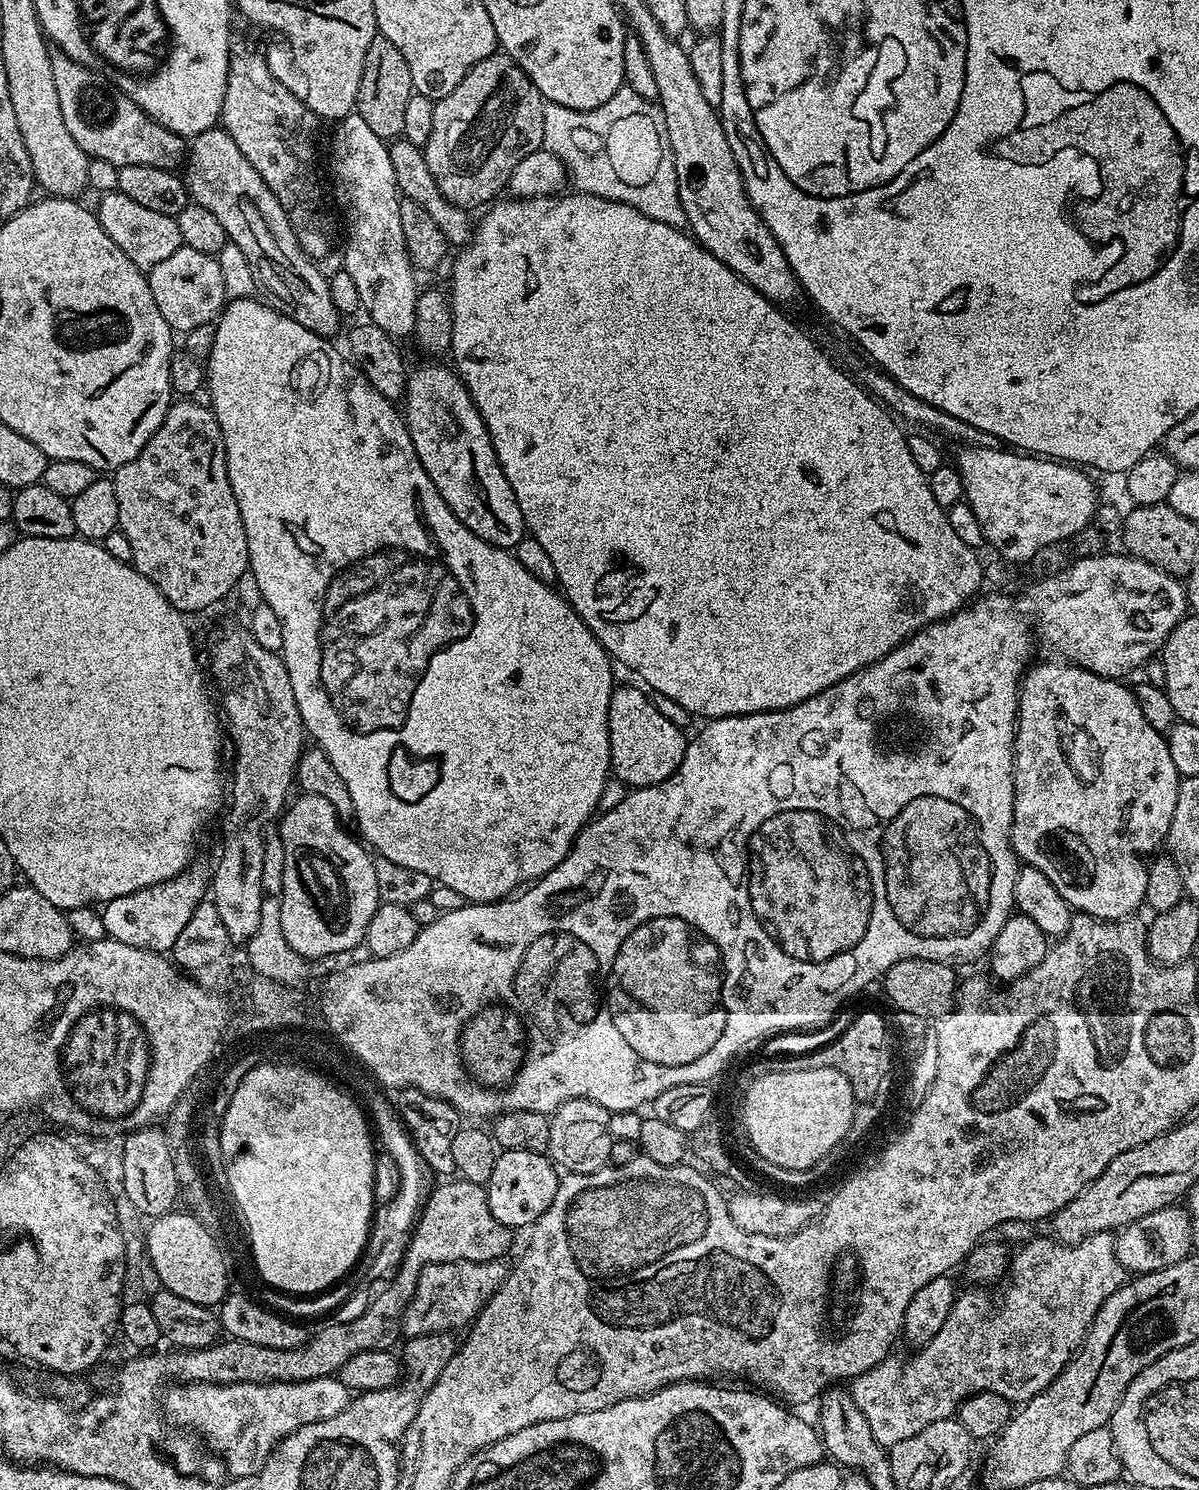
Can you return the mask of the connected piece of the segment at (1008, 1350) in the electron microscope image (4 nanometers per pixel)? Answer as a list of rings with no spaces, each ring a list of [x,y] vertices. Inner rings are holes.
[[[1093,1232],[1091,1236],[1077,1244],[1061,1244],[1059,1240],[1045,1236],[1030,1241],[1017,1256],[1011,1257],[1010,1267],[999,1285],[999,1287],[1001,1286],[1000,1297],[997,1300],[992,1296],[987,1296],[984,1292],[961,1291],[950,1310],[950,1318],[946,1318],[942,1330],[938,1330],[938,1334],[934,1334],[934,1338],[930,1338],[930,1342],[923,1344],[919,1350],[913,1351],[916,1353],[901,1368],[895,1358],[889,1358],[878,1366],[874,1366],[872,1370],[866,1370],[866,1374],[851,1381],[850,1391],[854,1402],[858,1406],[858,1410],[862,1410],[862,1414],[866,1414],[866,1422],[870,1422],[870,1434],[883,1448],[886,1450],[893,1448],[898,1442],[902,1442],[902,1438],[914,1438],[914,1434],[918,1434],[918,1430],[926,1430],[926,1426],[930,1426],[930,1422],[953,1419],[957,1415],[961,1402],[968,1396],[974,1395],[975,1392],[1002,1394],[1002,1398],[1013,1402],[1023,1402],[1034,1398],[1042,1390],[1046,1390],[1046,1386],[1050,1386],[1050,1382],[1054,1382],[1054,1378],[1058,1378],[1062,1369],[1074,1359],[1084,1344],[1088,1327],[1094,1322],[1102,1302],[1106,1302],[1106,1298],[1110,1298],[1110,1294],[1114,1294],[1122,1287],[1126,1282],[1126,1273],[1116,1257],[1116,1238],[1112,1232]]]

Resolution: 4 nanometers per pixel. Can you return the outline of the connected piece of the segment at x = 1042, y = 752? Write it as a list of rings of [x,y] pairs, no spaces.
[[[1048,660],[1045,664],[1033,663],[1020,681],[1020,701],[1016,704],[1016,742],[1012,745],[1012,850],[1027,867],[1042,870],[1042,874],[1054,882],[1054,890],[1062,894],[1069,908],[1085,916],[1093,916],[1096,920],[1122,920],[1131,917],[1135,913],[1132,911],[1144,904],[1148,877],[1146,861],[1157,851],[1155,848],[1159,844],[1161,847],[1165,843],[1170,822],[1174,818],[1174,806],[1178,806],[1178,786],[1182,778],[1178,770],[1174,770],[1167,739],[1154,730],[1150,722],[1146,722],[1131,687],[1127,688],[1124,682],[1111,676],[1099,676],[1076,664],[1056,660]]]

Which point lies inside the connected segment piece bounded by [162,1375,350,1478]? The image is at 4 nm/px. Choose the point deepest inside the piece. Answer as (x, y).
(245, 1421)

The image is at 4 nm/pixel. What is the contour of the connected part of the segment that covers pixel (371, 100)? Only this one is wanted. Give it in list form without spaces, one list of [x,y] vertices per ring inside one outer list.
[[[377,34],[370,42],[370,50],[366,50],[366,58],[362,66],[362,82],[358,86],[358,98],[354,109],[355,115],[365,120],[366,126],[374,130],[386,142],[403,137],[406,102],[414,95],[410,66],[406,66],[406,58],[386,37]]]

